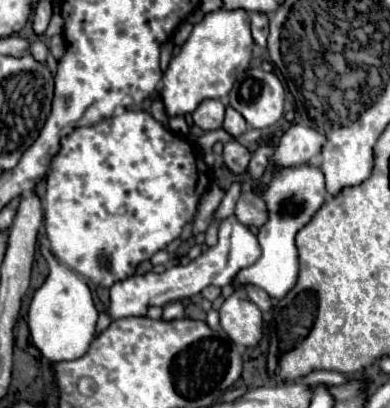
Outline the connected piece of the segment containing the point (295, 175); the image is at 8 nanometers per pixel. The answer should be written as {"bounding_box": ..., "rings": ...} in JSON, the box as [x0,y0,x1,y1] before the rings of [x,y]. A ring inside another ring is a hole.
{"bounding_box":[233,165,325,299],"rings":[[[299,165],[299,167],[287,167],[275,171],[275,177],[267,191],[261,193],[261,197],[267,203],[269,209],[269,221],[259,229],[259,245],[261,245],[261,257],[241,269],[233,283],[239,285],[257,285],[269,293],[269,297],[283,299],[297,281],[297,247],[295,247],[295,235],[301,227],[305,227],[311,217],[317,213],[317,209],[325,203],[325,179],[319,167],[313,165]]]}

